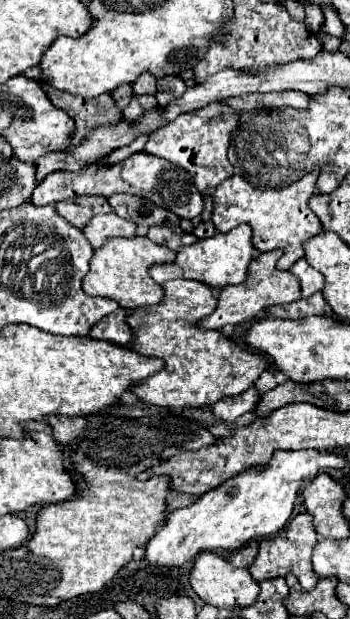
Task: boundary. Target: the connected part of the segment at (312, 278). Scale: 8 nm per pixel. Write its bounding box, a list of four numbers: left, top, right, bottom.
[290,259,324,299]

